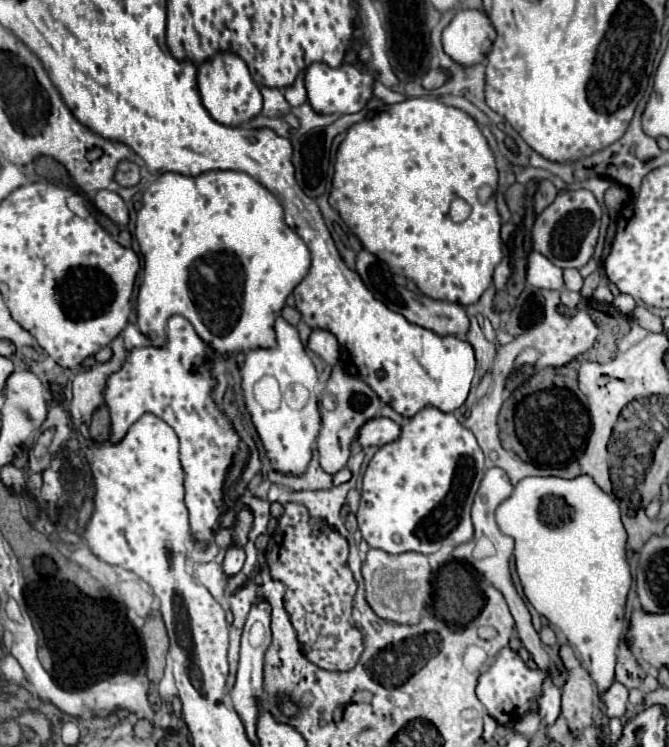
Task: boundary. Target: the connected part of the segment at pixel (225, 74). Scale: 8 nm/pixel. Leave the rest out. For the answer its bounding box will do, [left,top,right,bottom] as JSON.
[198,53,262,125]

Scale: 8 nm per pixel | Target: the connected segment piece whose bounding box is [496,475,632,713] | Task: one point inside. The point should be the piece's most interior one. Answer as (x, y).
(570, 552)

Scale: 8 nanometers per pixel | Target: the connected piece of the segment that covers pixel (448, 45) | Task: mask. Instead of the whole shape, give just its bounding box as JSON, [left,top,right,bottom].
[442,9,496,65]

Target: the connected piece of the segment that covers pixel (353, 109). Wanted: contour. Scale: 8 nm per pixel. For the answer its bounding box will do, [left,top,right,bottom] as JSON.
[306,63,378,113]

